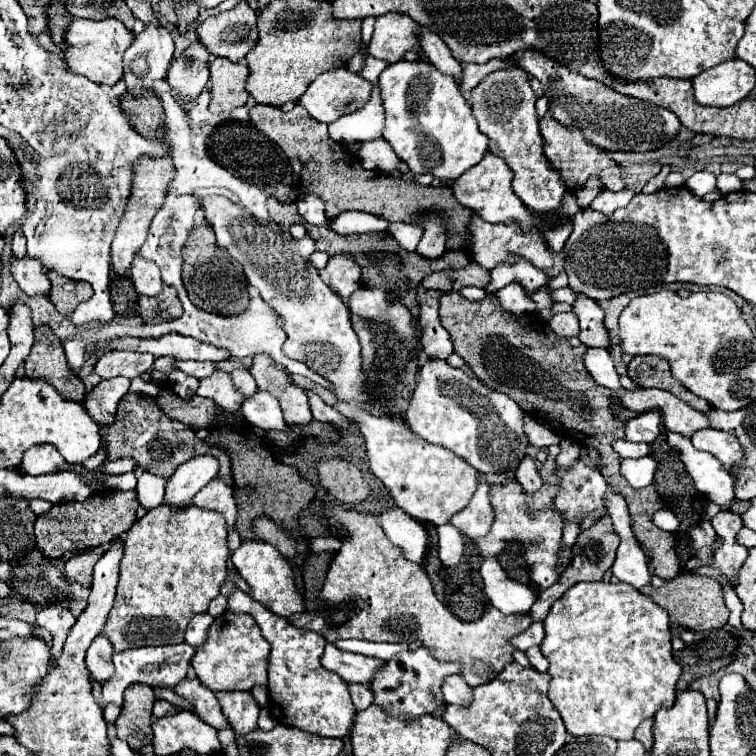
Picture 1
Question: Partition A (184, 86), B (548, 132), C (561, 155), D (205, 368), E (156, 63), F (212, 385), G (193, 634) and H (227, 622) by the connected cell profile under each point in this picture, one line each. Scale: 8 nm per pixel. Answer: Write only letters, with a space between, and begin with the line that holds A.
A
B C
D
E
F
G
H

